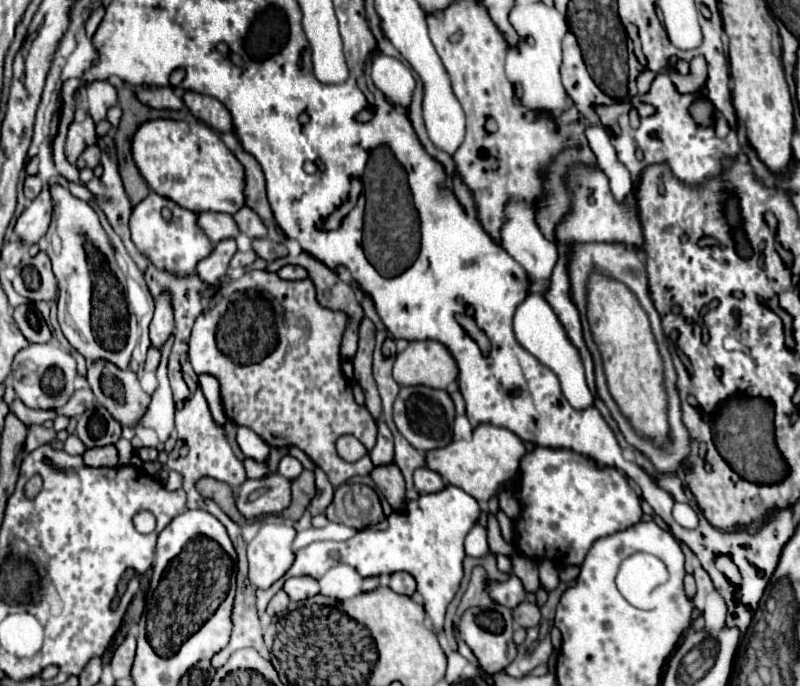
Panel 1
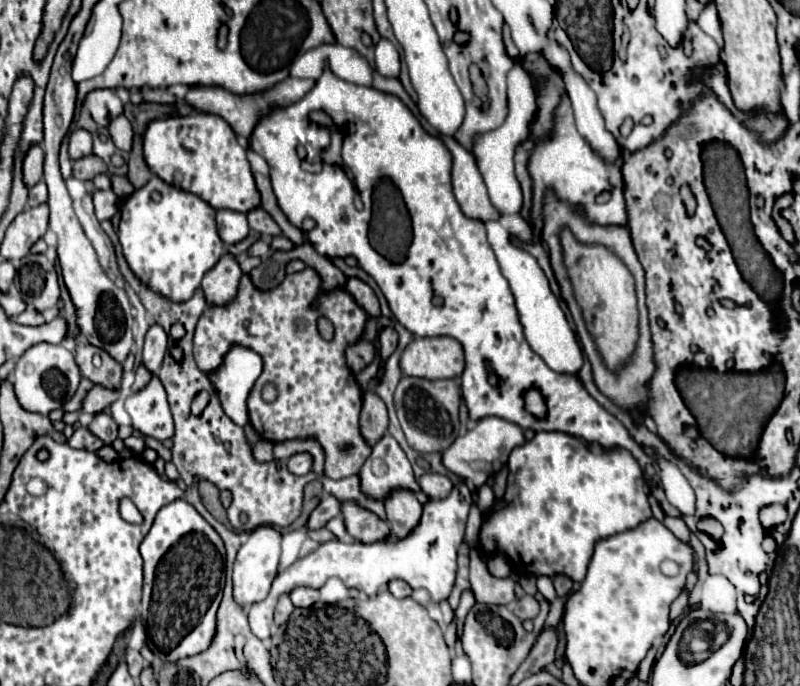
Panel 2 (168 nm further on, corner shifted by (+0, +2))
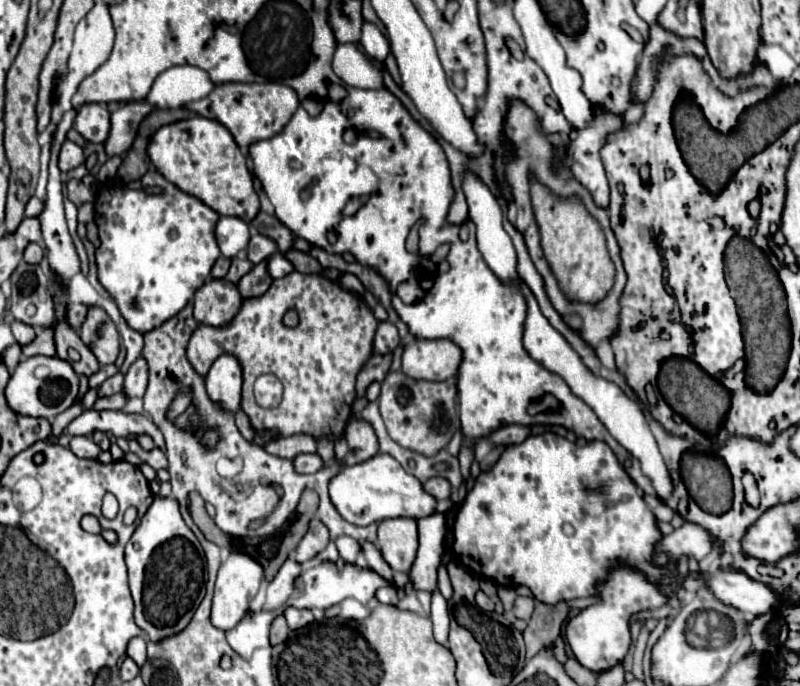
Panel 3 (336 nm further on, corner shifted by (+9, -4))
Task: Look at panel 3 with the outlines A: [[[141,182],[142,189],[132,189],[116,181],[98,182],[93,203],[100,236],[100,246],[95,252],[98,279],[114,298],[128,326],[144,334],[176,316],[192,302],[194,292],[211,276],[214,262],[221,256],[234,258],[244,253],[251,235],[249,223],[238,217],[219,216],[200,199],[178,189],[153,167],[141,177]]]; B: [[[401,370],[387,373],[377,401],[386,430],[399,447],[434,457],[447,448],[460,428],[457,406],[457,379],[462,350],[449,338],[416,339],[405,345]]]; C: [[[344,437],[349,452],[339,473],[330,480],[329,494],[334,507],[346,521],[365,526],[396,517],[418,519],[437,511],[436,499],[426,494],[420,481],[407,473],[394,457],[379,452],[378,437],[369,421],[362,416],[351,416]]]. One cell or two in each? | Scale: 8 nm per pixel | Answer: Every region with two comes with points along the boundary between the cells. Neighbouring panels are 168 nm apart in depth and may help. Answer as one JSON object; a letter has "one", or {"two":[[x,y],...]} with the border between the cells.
{"A":{"two":[[219,216],[214,225],[214,237],[221,255]]},"B":{"two":[[400,370],[415,379],[440,381],[451,377],[454,378]]},"C":{"two":[[379,452],[360,462],[343,465]]}}

